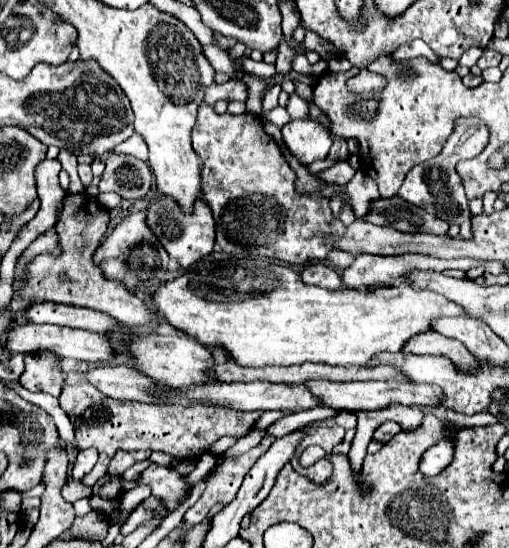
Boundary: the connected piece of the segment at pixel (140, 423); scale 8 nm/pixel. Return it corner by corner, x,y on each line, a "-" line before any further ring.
81,381
77,385
67,385
61,391
59,405
69,413
75,425
77,447
95,447
99,451
99,461
89,475
83,477
85,486
94,486
105,473
107,465
119,449
125,451
163,451
179,455
183,459
197,459
209,449
213,441
223,435
243,437
263,411
235,411
233,409
213,409
213,407
181,407
181,405
147,405
139,401
117,401
105,397
91,383

